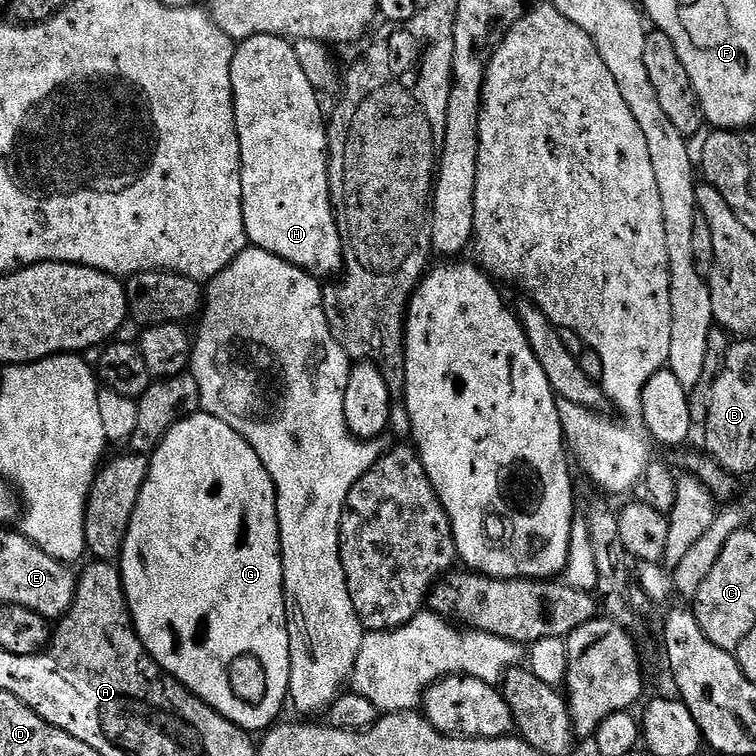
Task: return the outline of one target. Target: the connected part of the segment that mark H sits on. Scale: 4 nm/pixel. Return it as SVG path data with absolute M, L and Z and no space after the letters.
M255 36L249 40L239 41L235 45L236 53L230 66L230 82L232 83L232 101L234 102L234 114L236 115L236 129L240 139L240 185L242 186L242 210L244 211L244 225L248 235L248 243L251 247L261 248L286 262L293 264L295 268L301 268L303 272L317 278L335 277L344 271L344 251L342 250L342 238L338 234L336 215L332 212L332 199L330 198L330 178L328 177L328 130L326 127L326 112L320 109L318 90L306 78L306 70L298 62L298 54L293 41L284 40L281 36Z

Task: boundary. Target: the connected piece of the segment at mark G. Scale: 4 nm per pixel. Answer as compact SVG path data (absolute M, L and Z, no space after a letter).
M203 410L180 420L168 431L166 438L162 438L148 461L148 477L138 494L134 518L130 518L130 526L126 530L126 542L118 557L118 567L128 599L128 612L132 616L132 627L136 629L142 646L167 675L189 688L202 702L222 714L222 718L234 722L249 734L263 733L281 719L280 711L283 710L284 704L286 708L286 701L289 699L290 634L288 611L284 601L284 567L280 557L276 487L270 474L266 474L266 466L262 466L262 458L254 454L250 442L246 442L242 434Z

